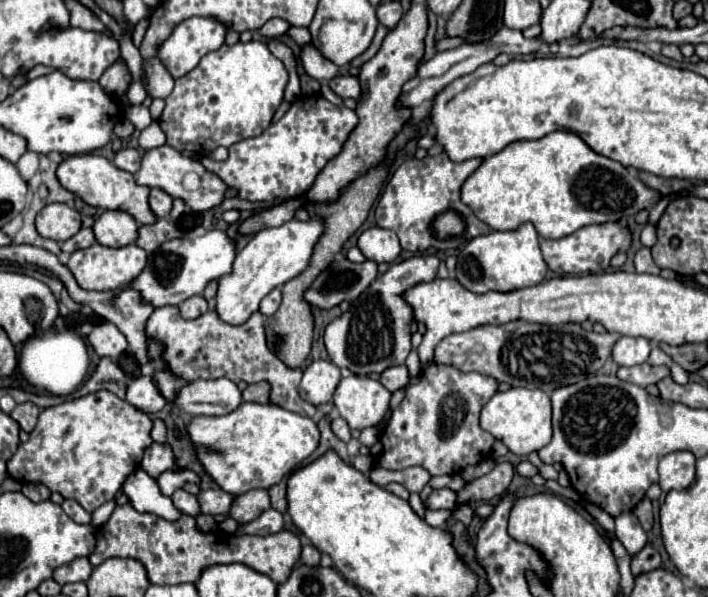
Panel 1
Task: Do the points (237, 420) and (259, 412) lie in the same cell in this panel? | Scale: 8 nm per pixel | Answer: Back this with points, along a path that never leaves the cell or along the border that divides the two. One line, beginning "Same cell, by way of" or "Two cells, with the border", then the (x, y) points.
Same cell, by way of (247, 415)

